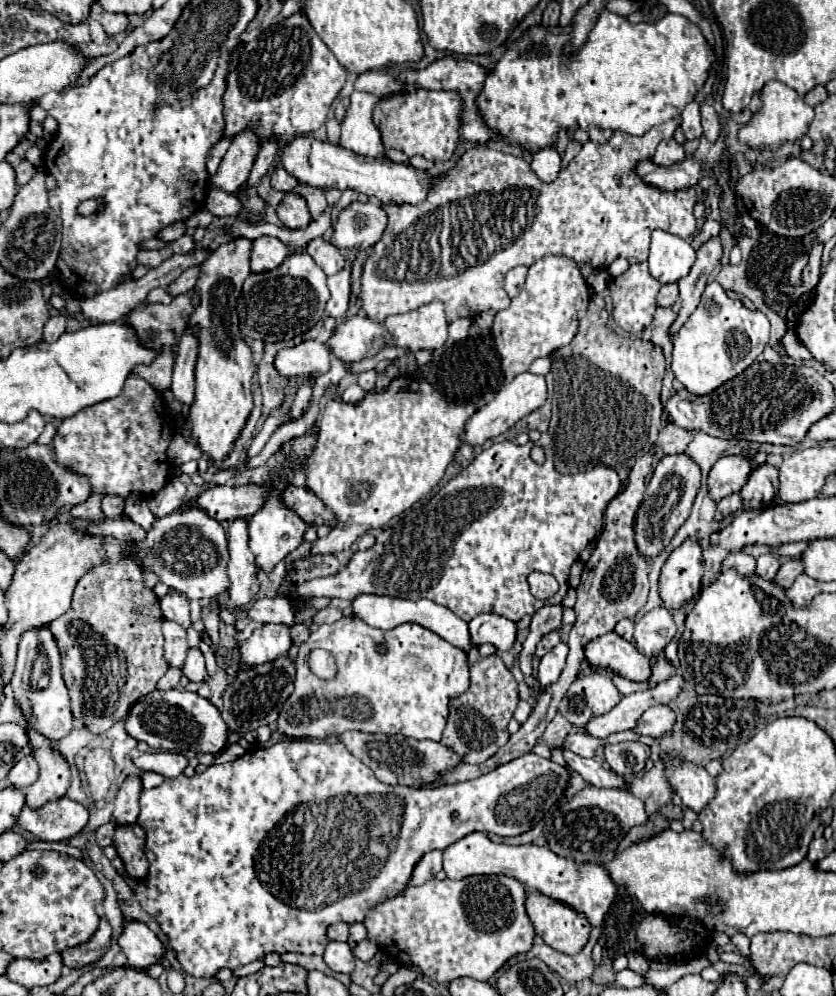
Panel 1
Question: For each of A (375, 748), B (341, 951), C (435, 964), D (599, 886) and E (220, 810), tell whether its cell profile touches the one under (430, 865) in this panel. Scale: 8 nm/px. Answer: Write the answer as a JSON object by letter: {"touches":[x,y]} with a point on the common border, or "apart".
{"A":"apart","B":"apart","C":{"touches":[422,884]},"D":{"touches":[442,859]},"E":{"touches":[420,859]}}

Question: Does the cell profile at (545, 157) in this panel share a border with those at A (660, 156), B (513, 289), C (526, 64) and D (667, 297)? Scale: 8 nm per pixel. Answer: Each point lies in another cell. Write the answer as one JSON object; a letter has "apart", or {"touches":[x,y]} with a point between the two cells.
{"A":"apart","B":"apart","C":{"touches":[542,149]},"D":"apart"}

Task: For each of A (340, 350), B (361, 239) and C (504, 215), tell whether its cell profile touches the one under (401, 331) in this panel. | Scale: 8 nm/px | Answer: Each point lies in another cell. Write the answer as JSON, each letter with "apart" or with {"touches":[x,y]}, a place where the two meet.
{"A":{"touches":[389,332]},"B":"apart","C":{"touches":[420,306]}}

